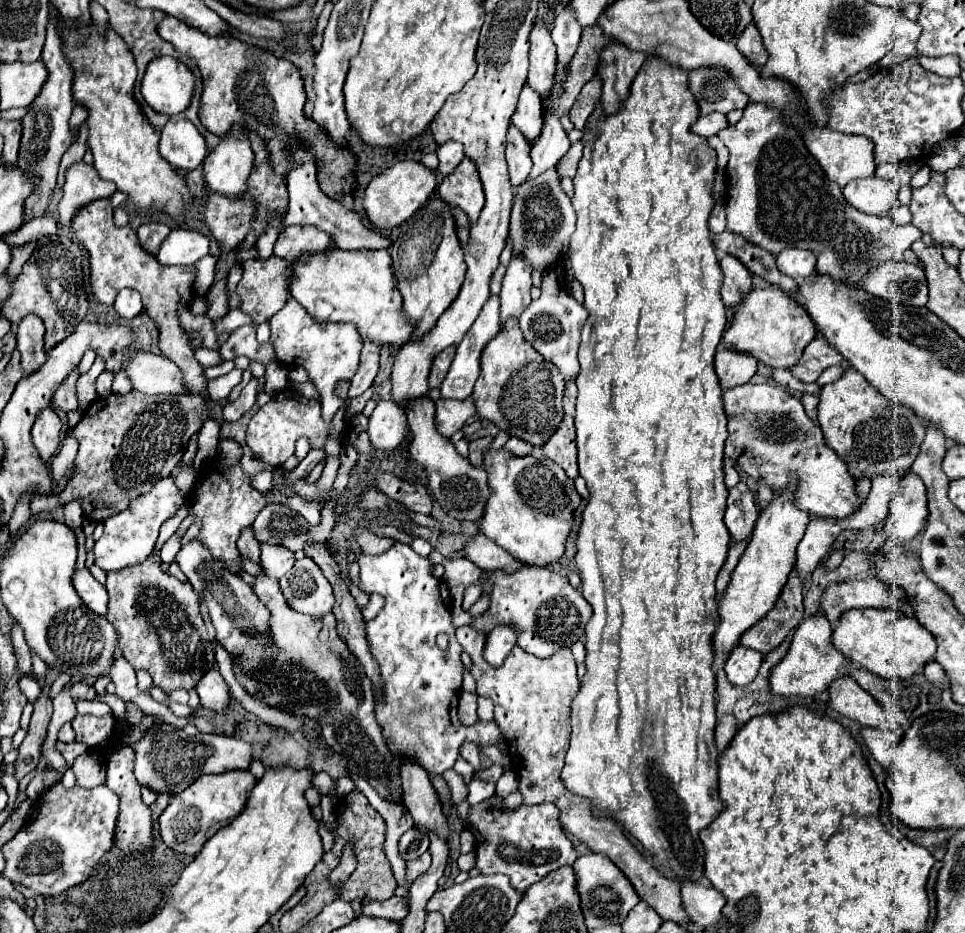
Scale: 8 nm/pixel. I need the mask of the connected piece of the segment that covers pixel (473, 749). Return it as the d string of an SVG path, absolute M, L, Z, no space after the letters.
M462 745L462 757L474 767L476 773L480 773L484 769L480 763L480 749L476 745Z

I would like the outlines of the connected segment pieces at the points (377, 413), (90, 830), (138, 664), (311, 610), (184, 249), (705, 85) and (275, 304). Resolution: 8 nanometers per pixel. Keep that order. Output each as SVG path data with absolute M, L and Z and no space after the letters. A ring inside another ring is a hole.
M380 401L368 419L366 433L374 449L394 449L402 441L402 433L406 433L406 415L394 401Z
M56 783L44 791L28 823L2 847L6 869L2 875L12 883L26 885L44 897L84 883L100 865L104 853L114 847L118 821L118 797L104 785L94 789L64 789Z
M152 551L142 565L110 571L106 589L110 595L106 619L120 635L122 655L134 669L150 673L156 687L164 693L174 689L192 689L214 667L214 649L208 641L202 623L198 595L190 583L180 583L176 577L160 569L162 561Z
M308 557L294 563L294 567L280 579L280 589L286 601L300 613L320 617L332 611L332 587L318 565Z
M172 229L164 239L158 261L162 265L196 265L210 253L210 239L190 229Z
M720 69L690 71L688 83L698 101L700 115L710 115L714 111L726 115L732 109L744 109L748 105L748 97L742 95L730 75Z
M272 255L270 259L248 259L242 263L244 275L236 287L236 293L240 295L242 303L240 309L252 317L254 323L268 321L274 313L282 309L282 305L288 301L286 293L286 271L288 271L288 261Z

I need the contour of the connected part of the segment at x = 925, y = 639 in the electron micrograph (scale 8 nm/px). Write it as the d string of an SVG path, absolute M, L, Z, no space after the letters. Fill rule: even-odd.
M854 609L840 617L840 625L832 633L832 643L858 667L882 679L912 679L926 663L934 659L934 635L914 617L898 613L898 609Z

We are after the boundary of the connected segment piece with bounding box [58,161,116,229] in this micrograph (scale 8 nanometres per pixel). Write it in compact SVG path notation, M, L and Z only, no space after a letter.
M80 161L72 165L66 171L66 183L64 183L64 195L58 203L58 213L60 213L60 225L70 229L72 219L76 213L86 207L92 201L106 199L116 191L116 185L112 181L104 181L98 177L98 171Z

